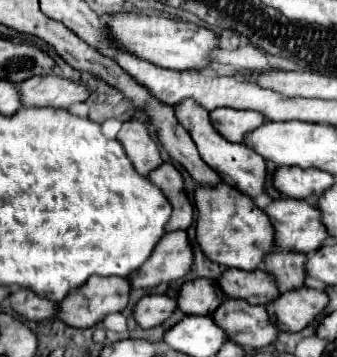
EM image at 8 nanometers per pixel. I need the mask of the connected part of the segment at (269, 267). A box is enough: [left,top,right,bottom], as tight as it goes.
[262,252,306,292]

